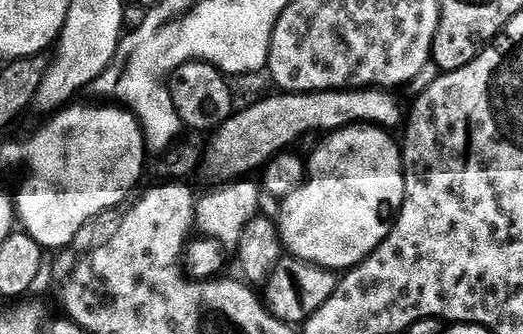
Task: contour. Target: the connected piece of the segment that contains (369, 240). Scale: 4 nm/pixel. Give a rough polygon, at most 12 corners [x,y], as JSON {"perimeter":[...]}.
{"perimeter":[[389,130],[325,136],[280,203],[283,248],[346,273],[408,199]]}

